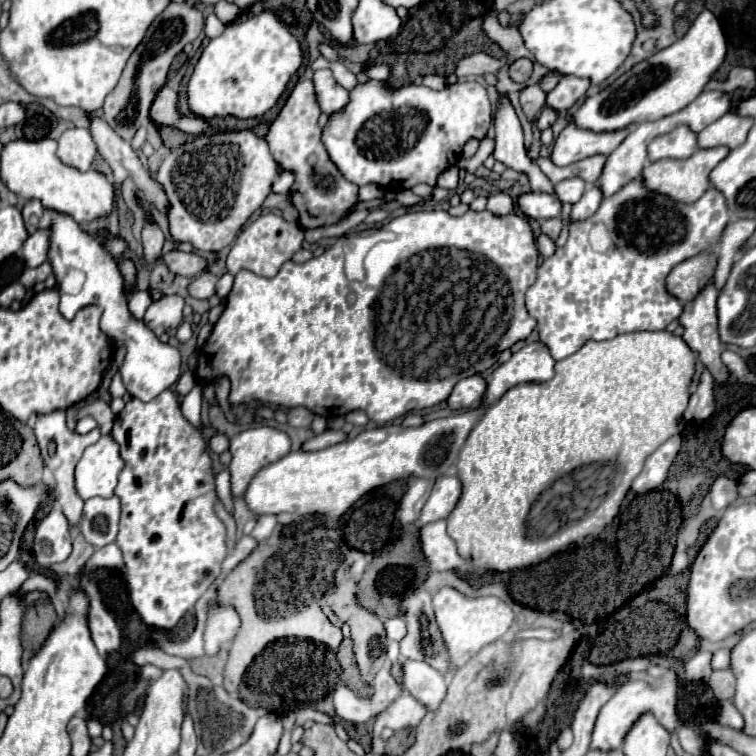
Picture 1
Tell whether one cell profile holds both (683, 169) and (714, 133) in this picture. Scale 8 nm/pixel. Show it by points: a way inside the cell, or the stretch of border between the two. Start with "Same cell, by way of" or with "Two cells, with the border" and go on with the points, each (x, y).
Two cells, with the border (698, 149), (709, 149), (716, 148), (717, 146), (726, 146), (727, 148), (730, 148), (730, 150)

